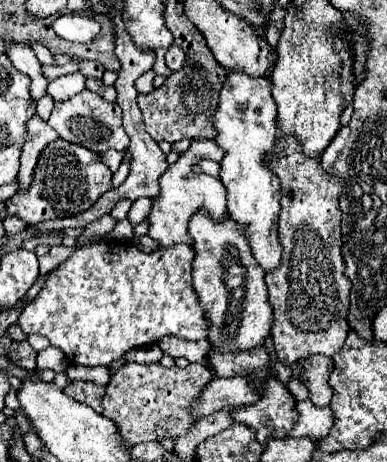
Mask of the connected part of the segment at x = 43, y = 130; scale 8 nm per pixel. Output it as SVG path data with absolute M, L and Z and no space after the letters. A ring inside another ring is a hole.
M38 113L34 117L30 117L28 135L26 135L26 141L22 147L22 157L20 157L20 161L22 161L20 173L18 173L20 175L20 191L30 185L32 171L34 171L40 151L54 139L58 139L58 133Z

